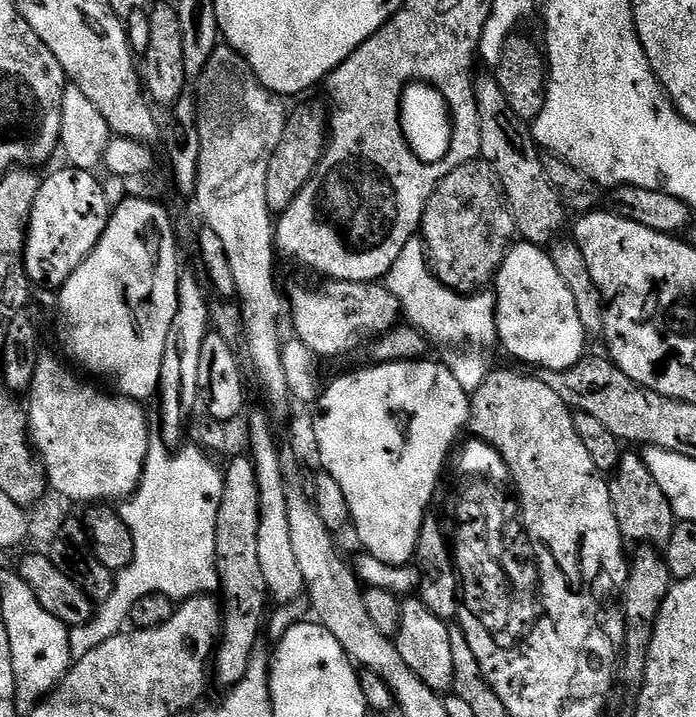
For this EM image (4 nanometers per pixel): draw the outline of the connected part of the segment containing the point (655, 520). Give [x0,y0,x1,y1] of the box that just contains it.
[608,451,678,546]

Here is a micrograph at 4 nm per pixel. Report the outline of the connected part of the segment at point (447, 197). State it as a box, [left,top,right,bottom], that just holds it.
[418,158,517,290]

